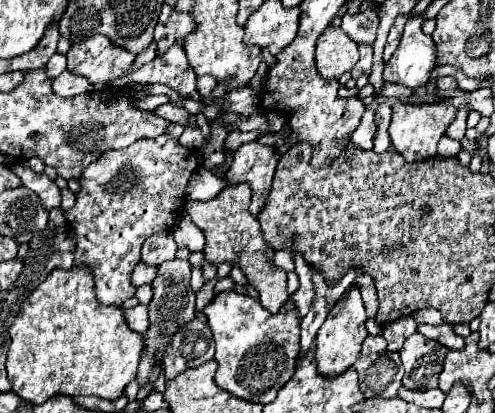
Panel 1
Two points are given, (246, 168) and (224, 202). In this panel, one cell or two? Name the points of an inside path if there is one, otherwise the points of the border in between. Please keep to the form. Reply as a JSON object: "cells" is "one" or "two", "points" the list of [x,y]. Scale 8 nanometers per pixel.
{"cells":"two","points":[[226,185],[240,185],[241,183],[246,183],[247,185],[249,185],[252,191],[250,212],[251,215],[253,215],[253,217],[257,217]]}

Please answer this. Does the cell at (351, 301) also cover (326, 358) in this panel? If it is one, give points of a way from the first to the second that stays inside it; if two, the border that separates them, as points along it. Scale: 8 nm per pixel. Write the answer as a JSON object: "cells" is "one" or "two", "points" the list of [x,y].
{"cells":"one","points":[[338,331]]}

